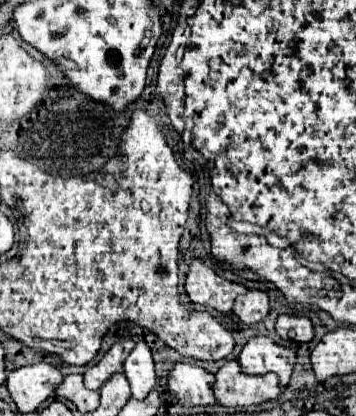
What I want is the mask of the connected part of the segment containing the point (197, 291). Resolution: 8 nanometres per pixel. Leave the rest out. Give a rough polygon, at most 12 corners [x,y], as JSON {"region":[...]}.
{"region":[[200,258],[186,272],[190,302],[232,310],[246,288],[218,276]]}

